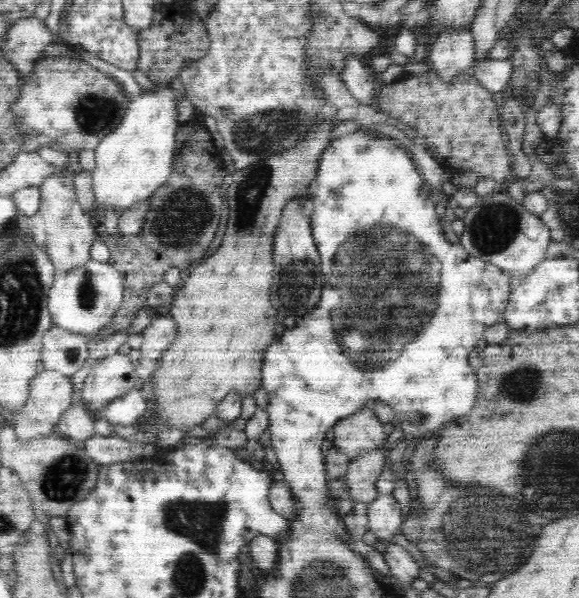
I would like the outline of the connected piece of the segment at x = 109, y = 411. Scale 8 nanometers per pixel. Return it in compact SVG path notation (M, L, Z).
M133 387L125 395L111 400L102 407L98 418L107 420L112 425L131 425L148 409L149 395L141 388Z

